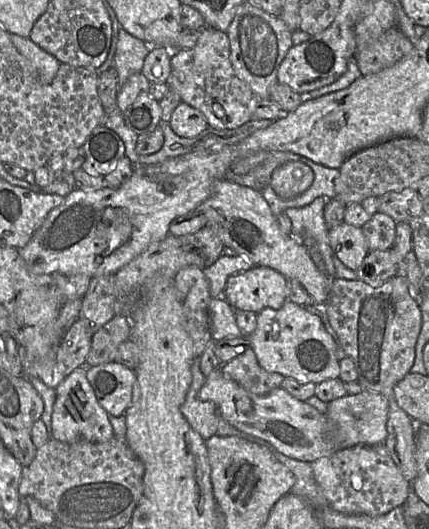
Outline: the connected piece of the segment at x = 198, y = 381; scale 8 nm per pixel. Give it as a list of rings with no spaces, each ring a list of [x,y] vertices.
[[[194,357],[191,372],[192,383],[181,406],[181,412],[189,425],[206,441],[217,431],[217,405],[198,398],[198,392],[205,383],[205,376],[200,368],[200,357]]]

